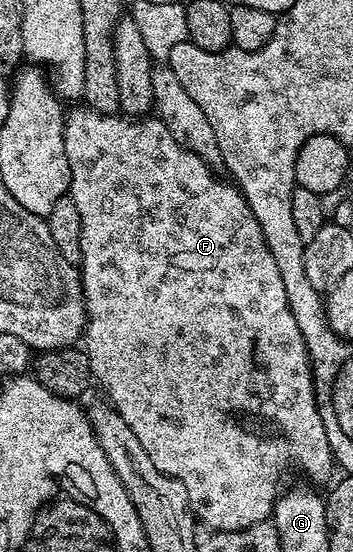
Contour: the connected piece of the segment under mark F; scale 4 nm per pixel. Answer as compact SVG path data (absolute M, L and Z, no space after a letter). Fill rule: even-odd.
M87 106L79 107L74 109L73 112L71 109L64 117L64 141L66 142L66 158L70 162L70 174L72 175L68 183L68 191L74 206L78 206L78 216L82 218L82 258L78 262L80 281L84 287L84 311L86 313L82 351L90 362L93 381L97 385L101 384L104 387L104 392L108 395L105 396L107 403L116 409L116 413L124 419L126 426L130 426L130 430L134 430L134 438L138 438L138 442L142 442L146 454L150 454L150 462L154 462L154 466L158 466L160 472L173 476L175 480L182 482L182 486L186 486L188 503L191 504L197 521L205 529L213 532L233 532L234 530L242 530L246 526L263 524L271 517L272 508L276 505L276 498L282 492L280 483L283 482L284 475L291 468L297 468L298 471L305 472L312 480L324 480L331 474L332 468L334 469L334 450L330 446L326 434L324 412L316 400L316 385L312 378L312 362L308 359L308 351L306 350L306 342L302 338L302 330L298 330L298 322L294 322L294 314L286 302L286 286L282 286L282 274L278 274L278 266L274 263L274 254L270 254L270 250L262 238L262 230L235 183L229 182L227 179L224 179L225 181L219 180L216 177L219 175L208 167L206 161L198 154L194 154L181 146L174 138L174 134L170 134L170 130L166 130L166 126L161 120L155 118L129 118L123 114L93 112Z

